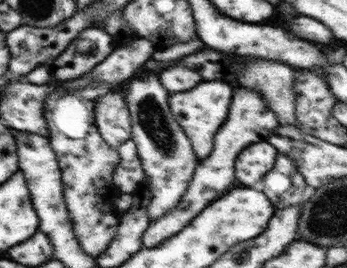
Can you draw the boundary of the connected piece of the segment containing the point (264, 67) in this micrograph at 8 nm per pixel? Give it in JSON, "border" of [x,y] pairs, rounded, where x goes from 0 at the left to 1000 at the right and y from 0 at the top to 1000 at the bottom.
{"border":[[[726,216],[709,231],[709,269],[686,306],[767,366],[767,388],[784,403],[807,466],[865,478],[853,451],[847,269],[836,246],[795,224]]]}

